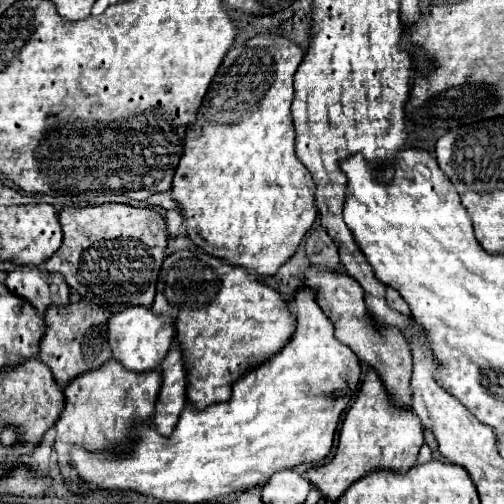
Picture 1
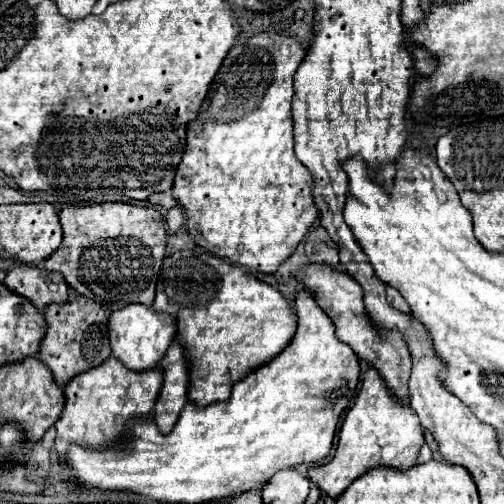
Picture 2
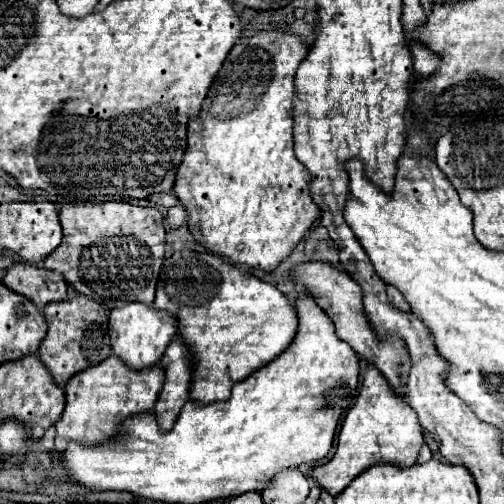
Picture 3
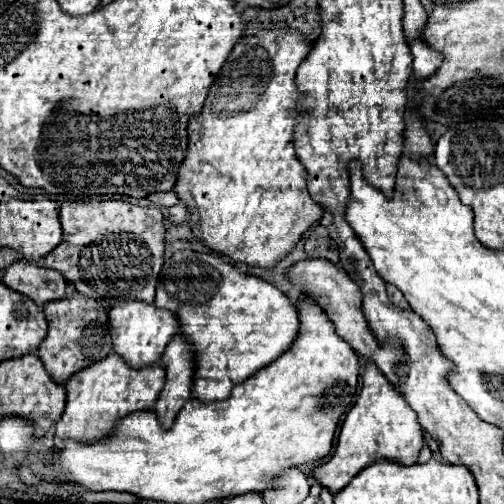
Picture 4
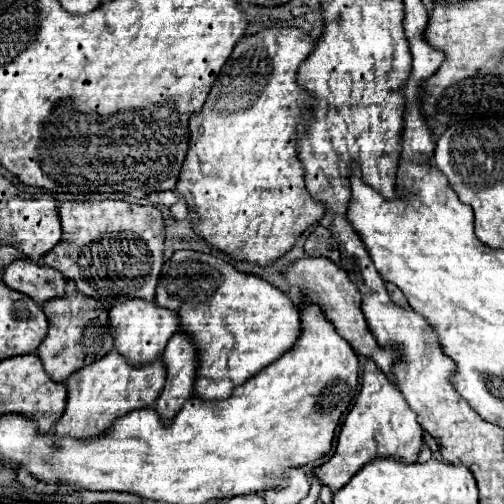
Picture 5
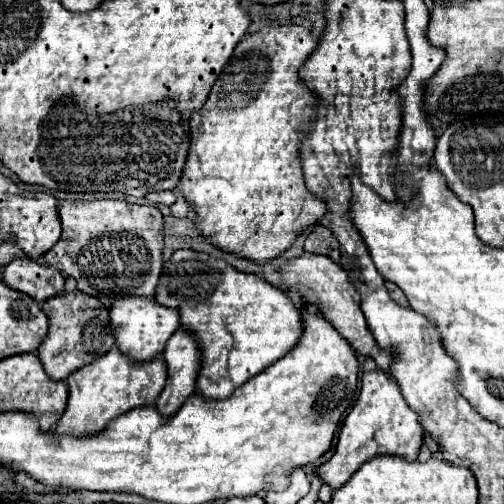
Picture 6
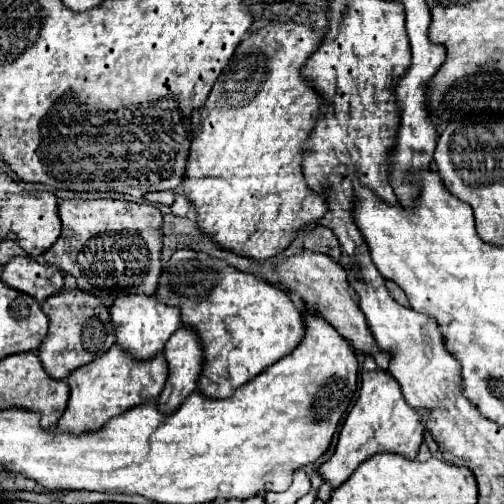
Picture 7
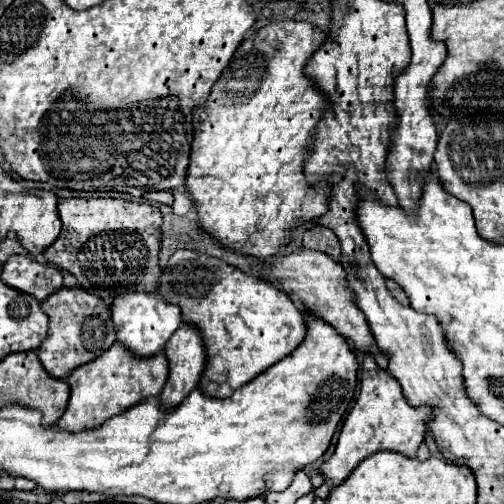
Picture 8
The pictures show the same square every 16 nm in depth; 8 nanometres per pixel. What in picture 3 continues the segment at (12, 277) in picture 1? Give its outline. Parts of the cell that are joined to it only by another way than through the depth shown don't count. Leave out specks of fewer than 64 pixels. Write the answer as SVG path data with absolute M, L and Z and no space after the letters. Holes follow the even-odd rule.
M18 262L14 264L4 278L4 284L18 294L24 294L28 300L32 300L40 310L44 304L66 300L68 284L60 272L38 268L34 264Z

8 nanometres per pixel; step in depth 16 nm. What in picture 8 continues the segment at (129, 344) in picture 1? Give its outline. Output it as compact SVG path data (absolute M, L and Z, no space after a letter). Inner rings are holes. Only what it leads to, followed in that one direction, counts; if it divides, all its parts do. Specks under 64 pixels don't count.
M126 292L116 296L112 304L112 322L116 328L116 340L132 352L136 358L140 356L156 356L164 350L164 344L168 338L178 330L182 324L180 308L166 304L158 292L146 294L146 292Z

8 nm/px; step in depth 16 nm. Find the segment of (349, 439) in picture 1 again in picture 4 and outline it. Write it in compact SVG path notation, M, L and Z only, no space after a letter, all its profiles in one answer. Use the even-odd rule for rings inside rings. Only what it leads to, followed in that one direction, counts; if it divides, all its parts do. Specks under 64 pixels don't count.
M368 362L362 376L362 390L358 394L358 400L346 414L346 420L342 424L336 454L324 466L314 468L310 476L318 480L320 486L328 488L330 494L336 494L344 488L344 484L350 484L350 480L358 472L378 460L416 464L422 444L422 426L418 424L416 412L412 412L402 394L396 392L396 388L380 374L380 370L372 362Z

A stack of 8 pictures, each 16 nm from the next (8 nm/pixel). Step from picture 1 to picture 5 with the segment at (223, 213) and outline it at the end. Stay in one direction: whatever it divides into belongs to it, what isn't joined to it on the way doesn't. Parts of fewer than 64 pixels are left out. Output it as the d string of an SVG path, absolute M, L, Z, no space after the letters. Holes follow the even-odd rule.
M264 28L258 34L242 38L234 46L234 52L230 54L228 62L224 64L214 86L210 88L210 94L208 94L202 110L198 112L198 116L190 118L190 144L192 144L192 148L188 148L188 160L184 160L184 168L180 168L180 184L176 184L176 190L178 190L180 198L188 204L188 208L196 212L196 214L192 214L192 220L190 220L196 236L202 238L214 250L232 256L234 260L242 260L242 262L250 262L250 264L258 264L258 266L274 264L288 250L292 250L294 242L312 224L316 224L324 214L324 204L316 202L306 190L306 182L302 178L302 164L300 164L300 158L296 156L296 124L300 122L300 118L306 112L306 108L304 108L306 92L300 90L296 84L296 70L306 60L306 56L312 52L314 44L316 44L316 38L310 38L300 28Z

